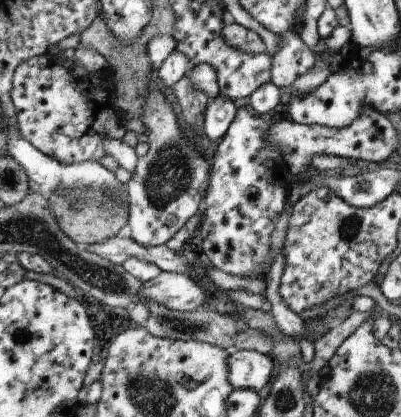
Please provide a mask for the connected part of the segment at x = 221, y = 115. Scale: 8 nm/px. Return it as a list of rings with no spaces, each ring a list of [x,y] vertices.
[[[220,94],[219,97],[215,97],[209,103],[209,107],[206,111],[206,118],[204,123],[204,133],[211,140],[211,142],[219,141],[227,136],[227,129],[231,125],[231,121],[234,119],[236,113],[237,103],[229,100],[225,95]]]

